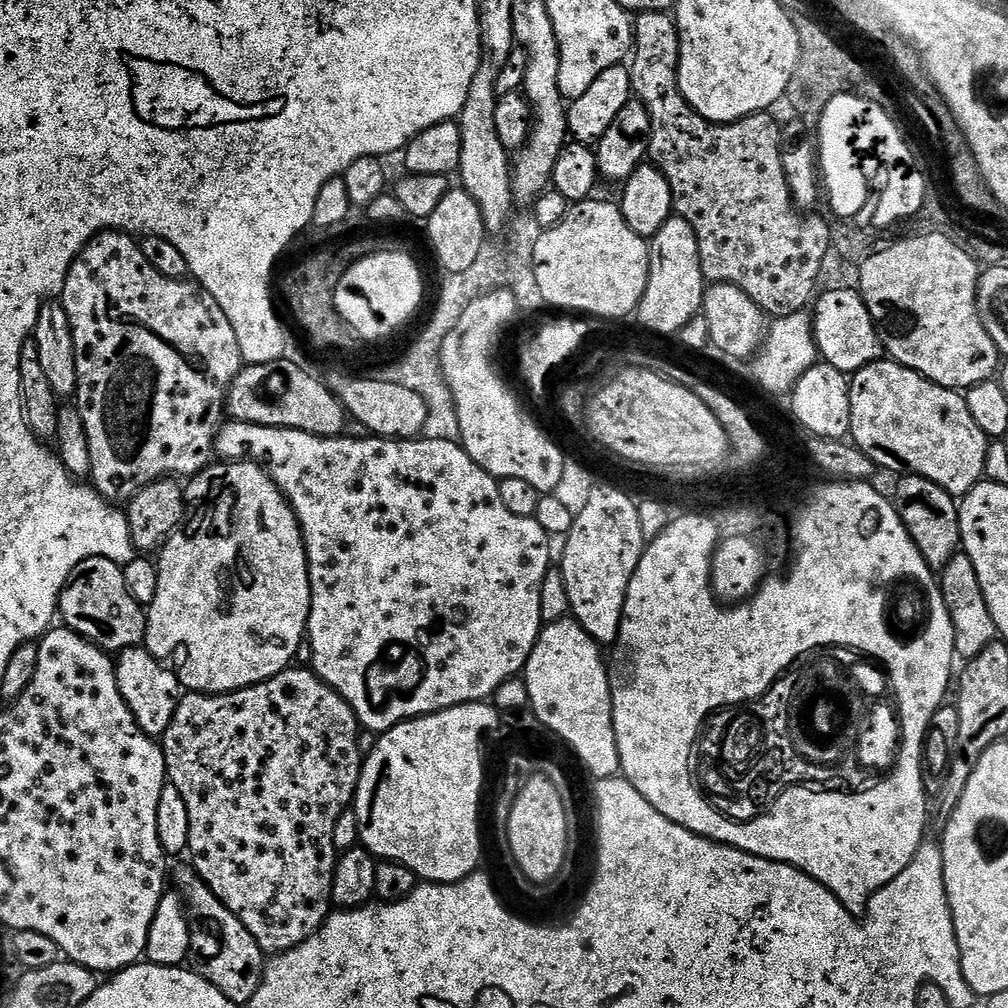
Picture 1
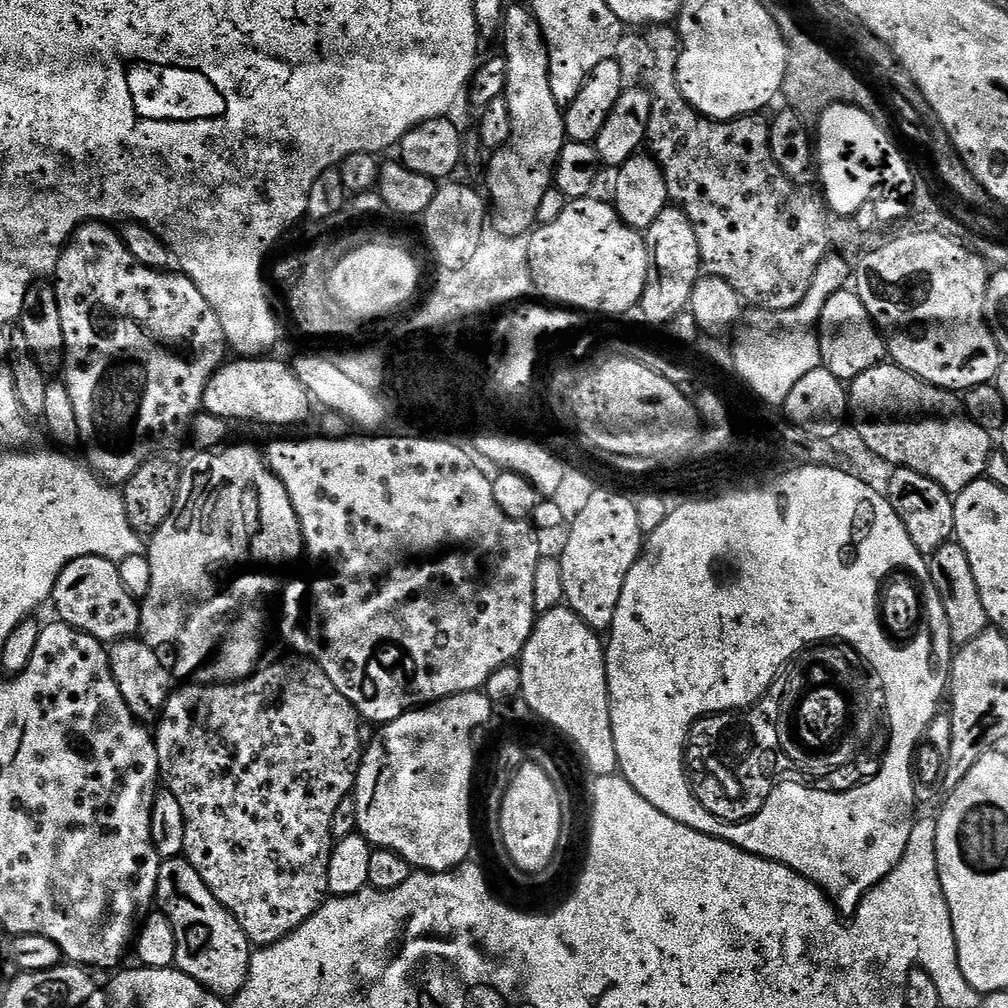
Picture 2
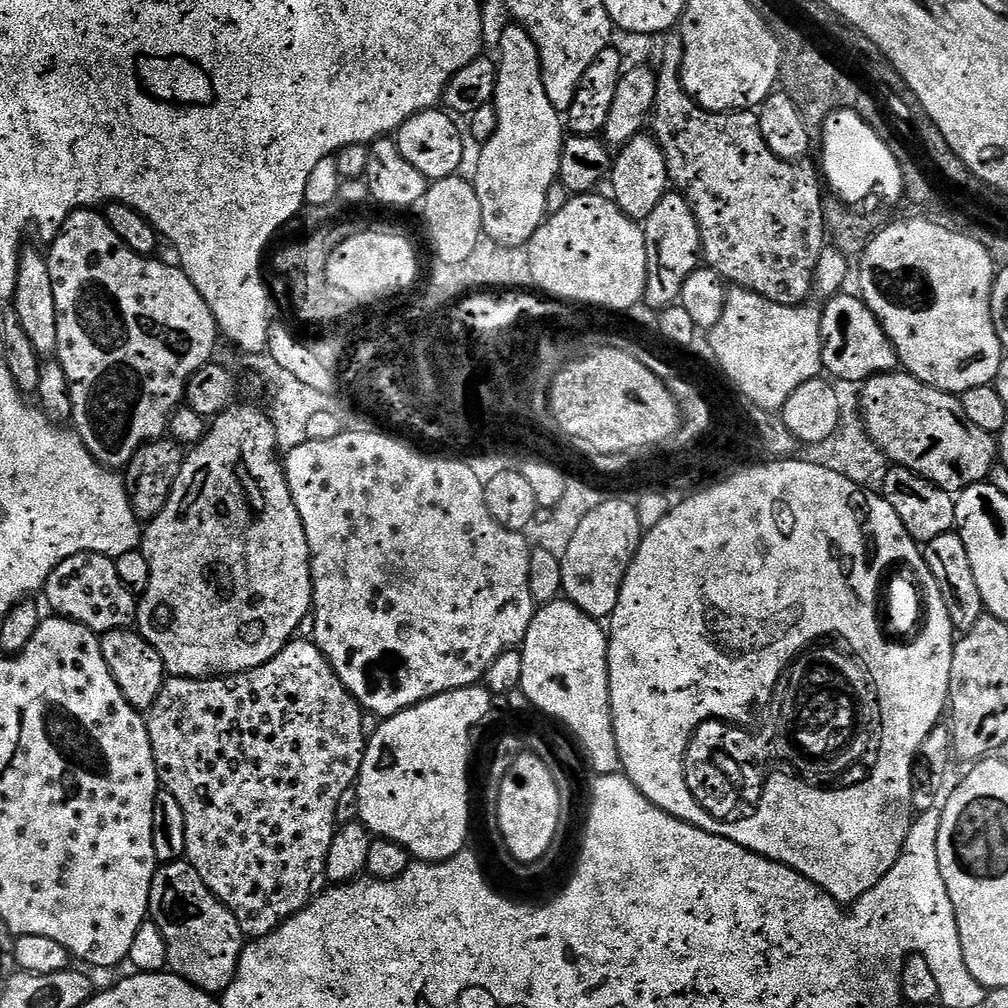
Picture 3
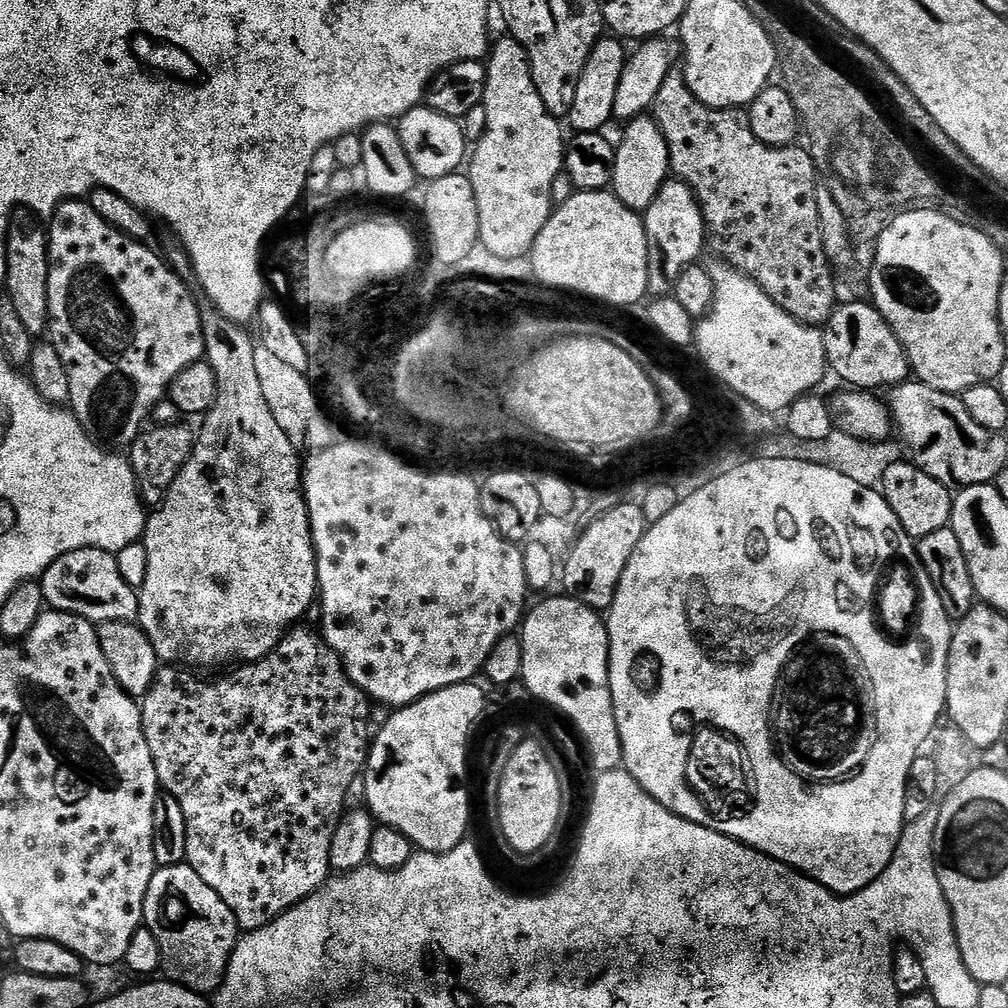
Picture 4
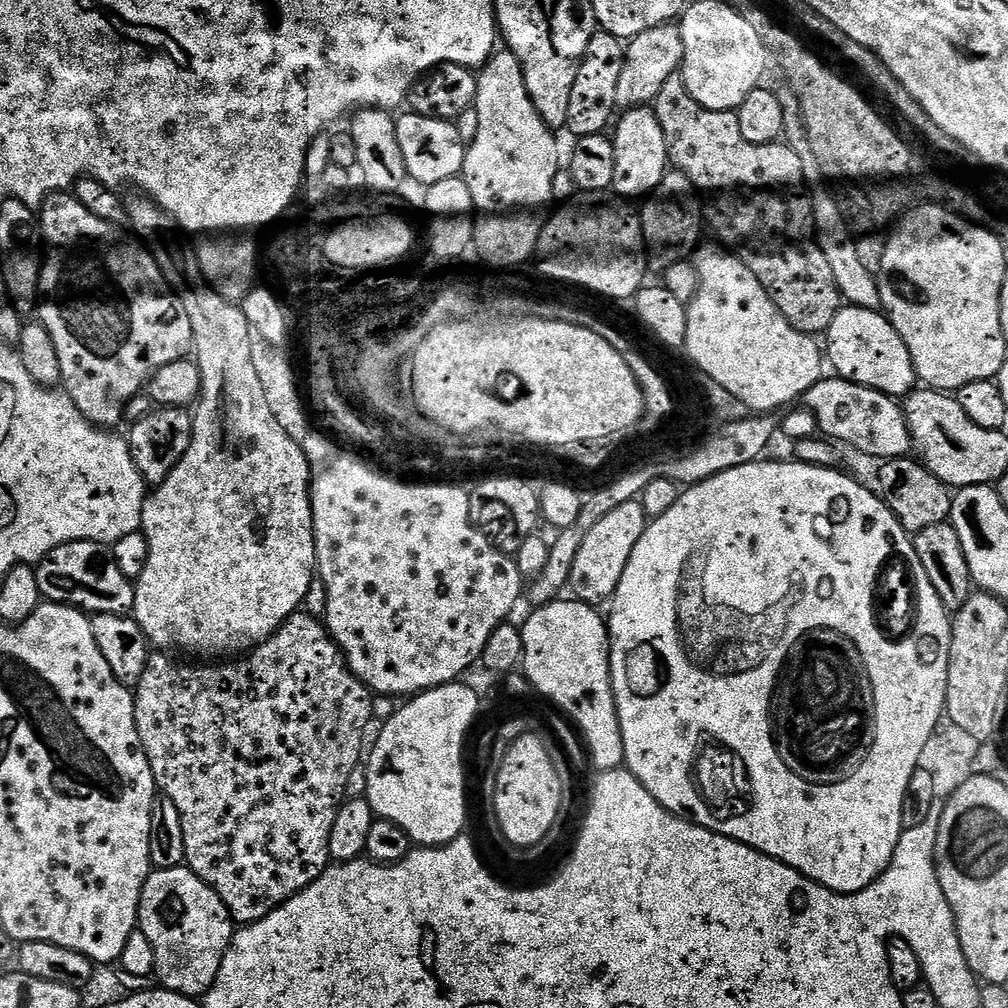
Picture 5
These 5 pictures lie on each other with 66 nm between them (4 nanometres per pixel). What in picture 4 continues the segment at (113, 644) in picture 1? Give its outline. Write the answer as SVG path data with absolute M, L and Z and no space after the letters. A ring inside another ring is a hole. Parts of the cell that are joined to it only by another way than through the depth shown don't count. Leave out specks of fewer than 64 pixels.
M70 550L70 554L62 554L46 569L38 583L49 609L81 616L97 626L106 622L132 622L140 615L139 591L122 578L115 555L106 550Z

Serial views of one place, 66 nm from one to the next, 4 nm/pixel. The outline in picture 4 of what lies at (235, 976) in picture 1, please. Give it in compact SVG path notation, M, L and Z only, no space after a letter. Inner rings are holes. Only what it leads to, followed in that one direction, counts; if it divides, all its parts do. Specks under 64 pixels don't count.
M186 862L165 868L157 867L154 878L150 878L150 890L146 890L143 927L152 931L154 938L158 938L158 950L162 950L160 972L167 979L191 992L219 992L242 930L236 924L230 906L226 906L226 902L222 902L222 898L218 898L218 894L214 894L214 890L210 890L210 886L206 886L206 882L202 882L202 878L198 878L198 874Z

